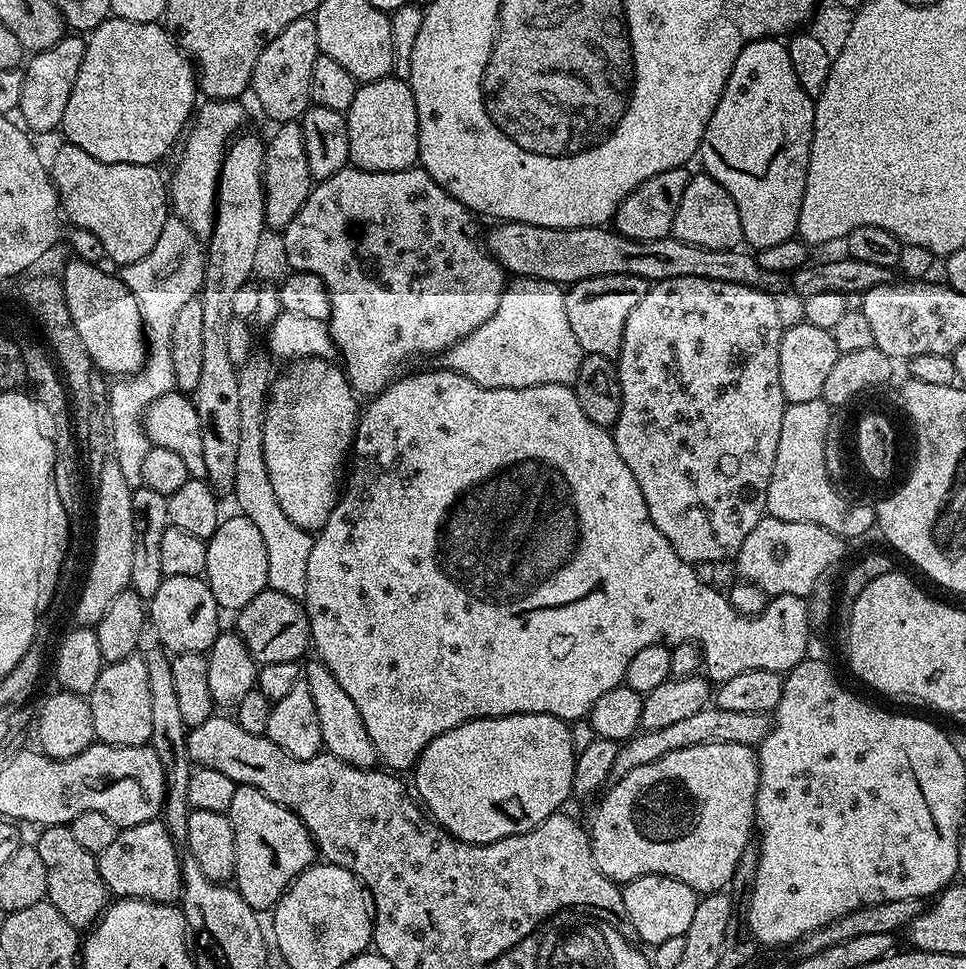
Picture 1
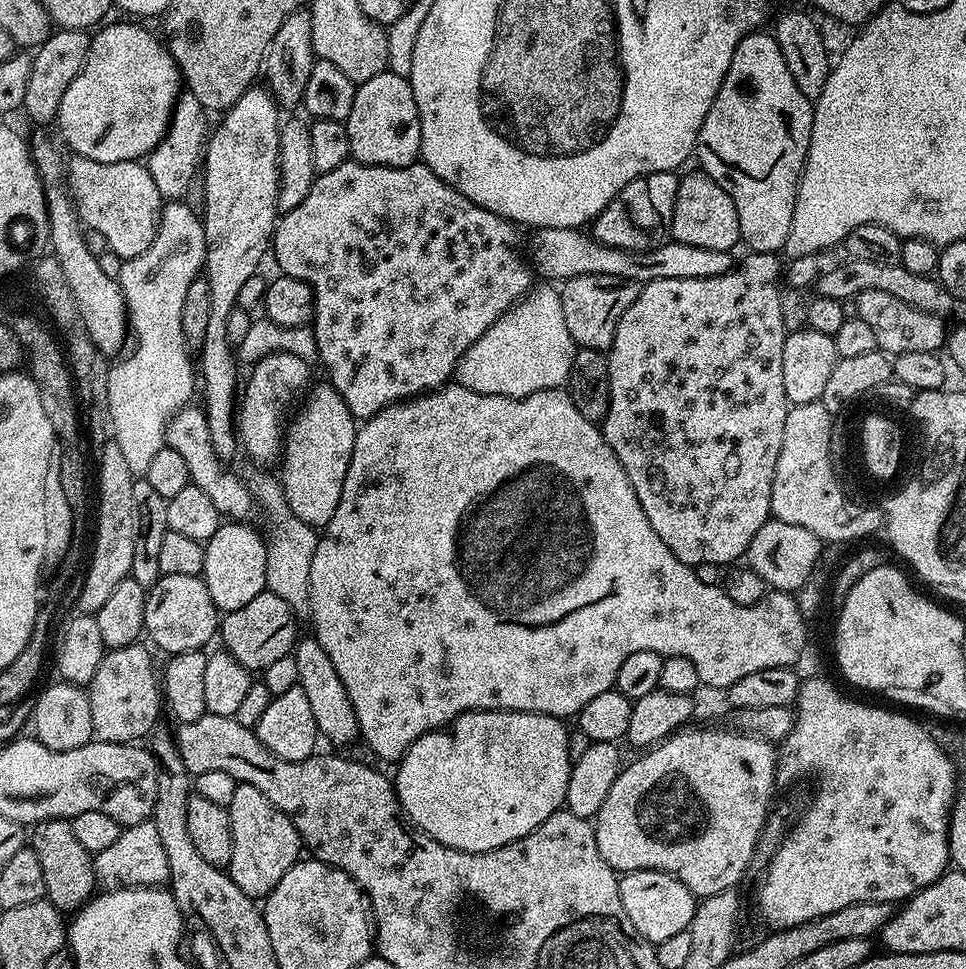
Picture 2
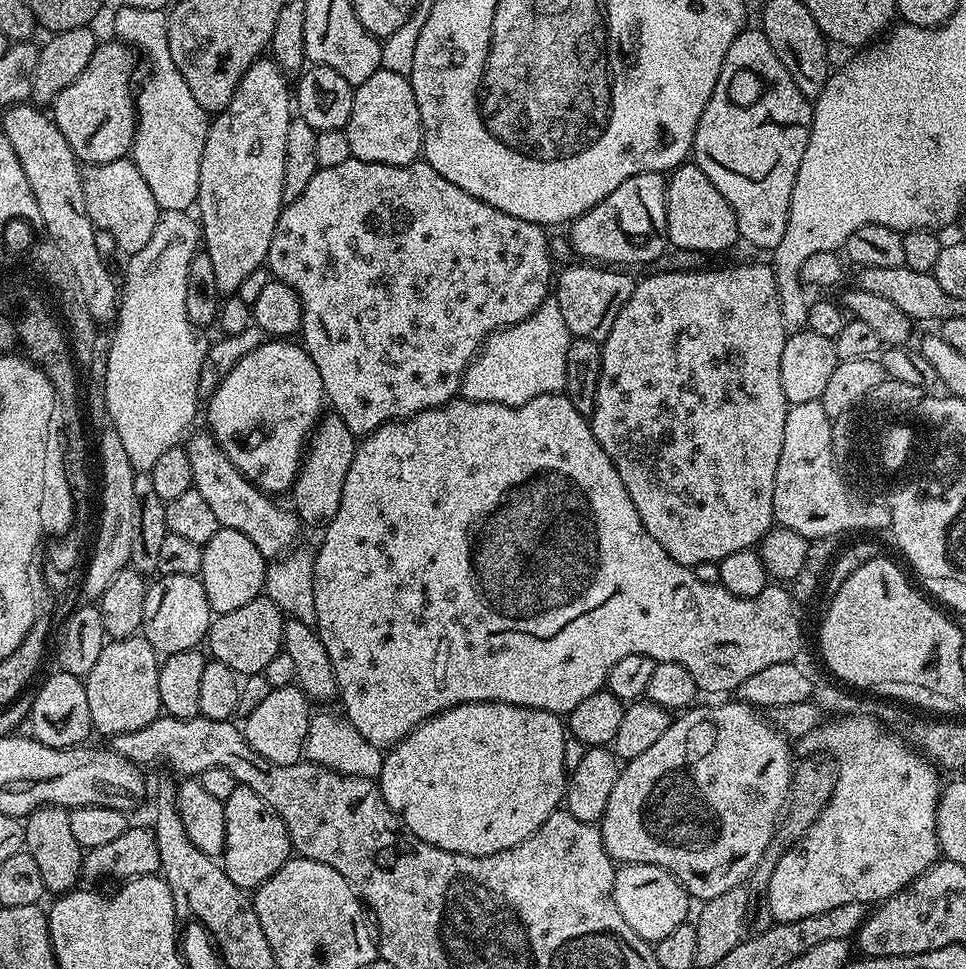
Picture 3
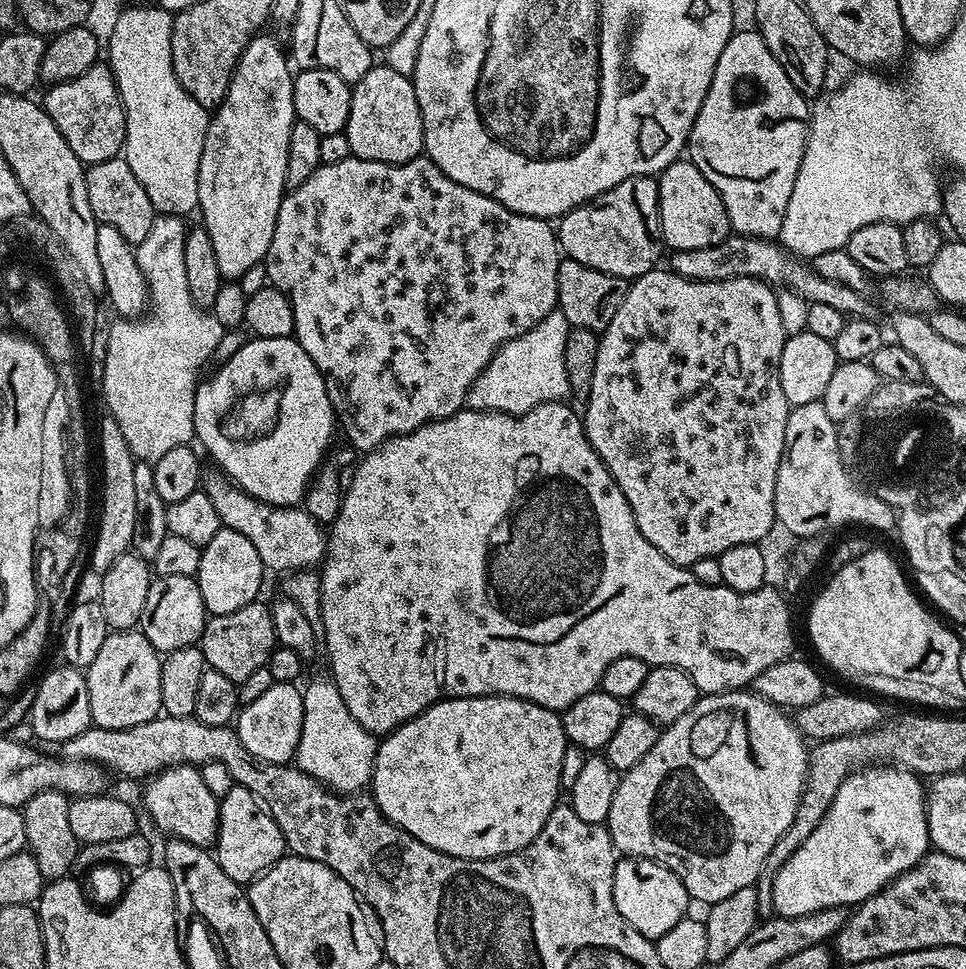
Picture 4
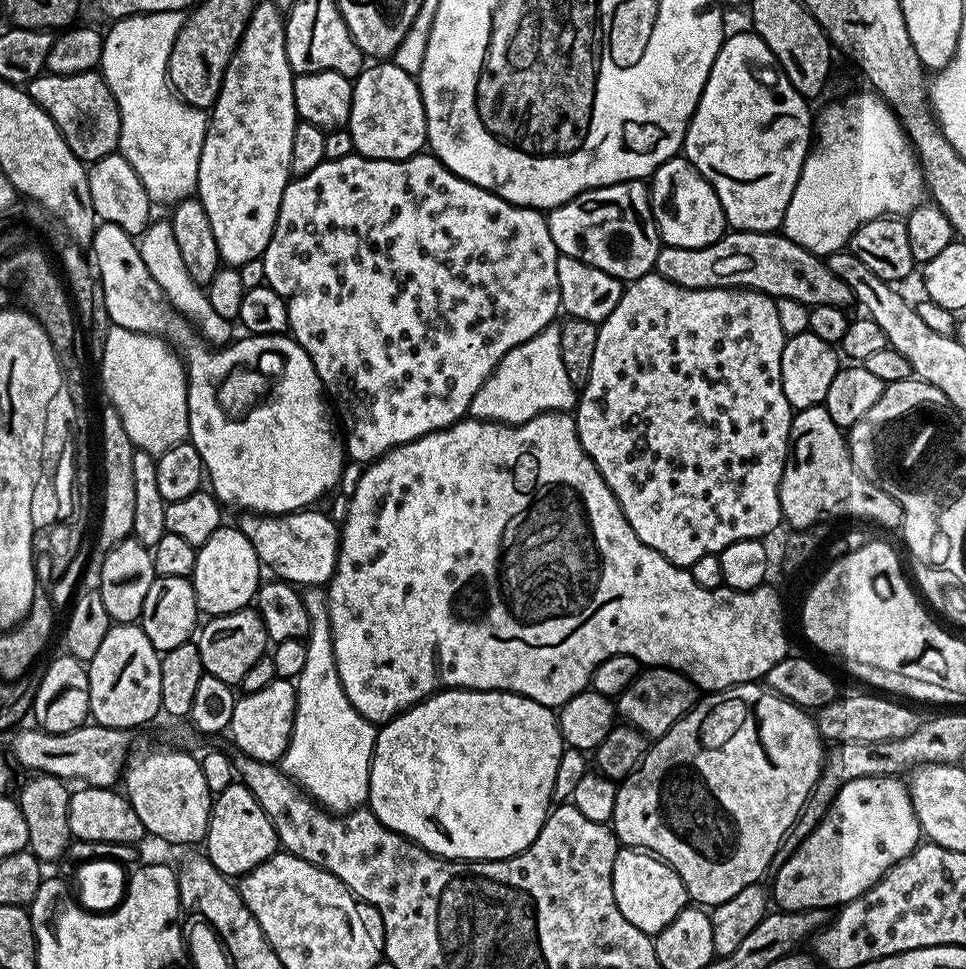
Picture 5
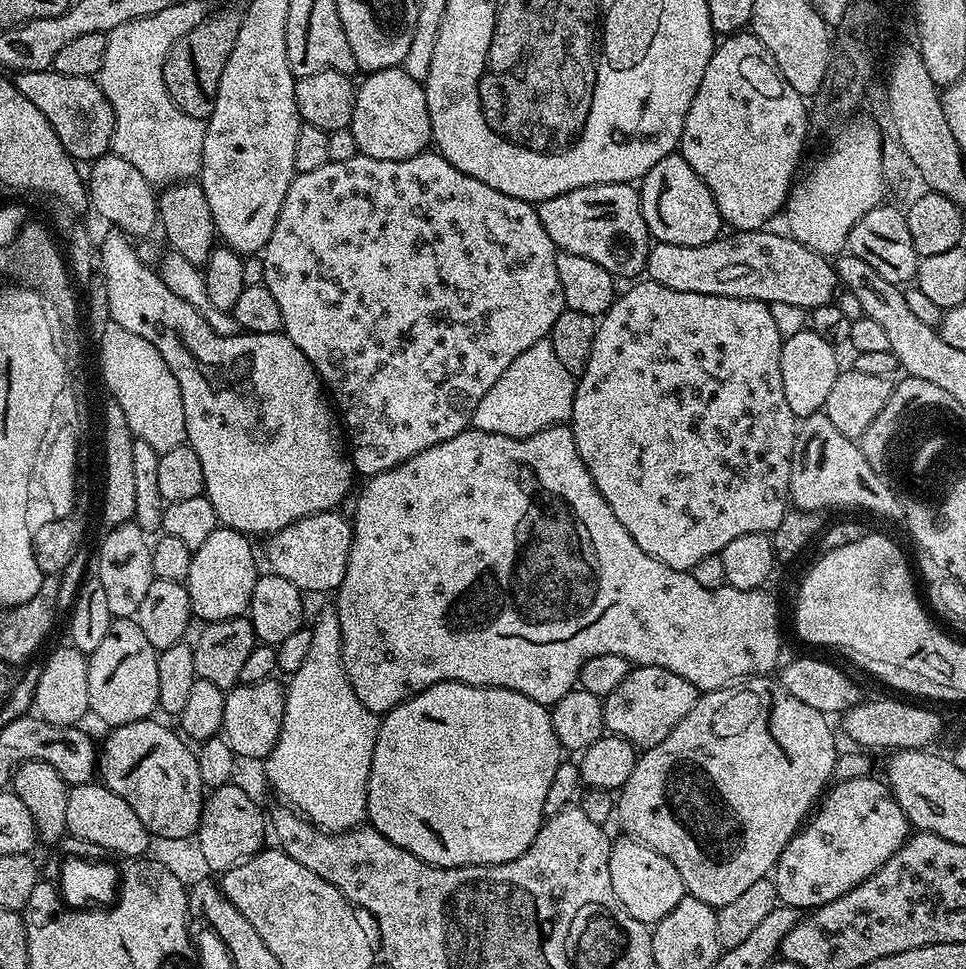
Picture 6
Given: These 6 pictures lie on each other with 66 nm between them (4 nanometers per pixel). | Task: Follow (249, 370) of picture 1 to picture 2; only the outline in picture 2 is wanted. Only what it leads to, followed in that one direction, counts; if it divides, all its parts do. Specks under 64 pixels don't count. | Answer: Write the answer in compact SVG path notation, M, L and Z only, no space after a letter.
M260 466L251 470L253 472L249 476L243 477L244 485L250 490L255 507L264 511L264 520L268 523L265 589L278 594L278 598L282 598L292 612L307 613L310 606L310 562L314 562L314 550L320 541L317 529L302 522L302 518L290 510L279 475L272 473L271 476L268 470Z

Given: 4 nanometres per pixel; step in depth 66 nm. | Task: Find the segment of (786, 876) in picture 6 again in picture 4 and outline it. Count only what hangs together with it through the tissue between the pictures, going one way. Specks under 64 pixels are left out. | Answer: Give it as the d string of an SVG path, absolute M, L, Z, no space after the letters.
M869 766L848 776L838 786L830 810L818 822L818 830L790 854L790 862L774 878L772 907L778 916L801 916L830 906L848 908L869 900L901 874L908 872L930 851L928 843L928 802L926 784L915 772L895 766Z

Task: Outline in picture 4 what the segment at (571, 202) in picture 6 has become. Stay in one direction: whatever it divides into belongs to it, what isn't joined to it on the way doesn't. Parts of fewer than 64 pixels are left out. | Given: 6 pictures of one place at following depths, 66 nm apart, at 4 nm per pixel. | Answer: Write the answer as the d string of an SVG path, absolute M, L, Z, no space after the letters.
M635 176L626 178L626 182L618 182L610 190L606 190L593 200L579 204L564 216L559 217L556 238L561 253L574 262L582 262L582 266L590 266L594 270L602 270L611 276L621 276L623 280L633 281L637 276L652 271L661 263L660 248L660 211L658 210L658 183L651 176Z

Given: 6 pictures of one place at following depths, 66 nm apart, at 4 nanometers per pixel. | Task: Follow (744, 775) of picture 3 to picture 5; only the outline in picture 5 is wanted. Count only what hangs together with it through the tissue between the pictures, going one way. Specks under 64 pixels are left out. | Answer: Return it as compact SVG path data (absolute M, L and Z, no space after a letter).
M763 683L739 684L697 699L696 705L653 744L640 765L619 781L610 821L617 841L625 848L638 848L666 861L700 906L730 902L746 886L761 883L824 765L826 744L820 739L815 719Z

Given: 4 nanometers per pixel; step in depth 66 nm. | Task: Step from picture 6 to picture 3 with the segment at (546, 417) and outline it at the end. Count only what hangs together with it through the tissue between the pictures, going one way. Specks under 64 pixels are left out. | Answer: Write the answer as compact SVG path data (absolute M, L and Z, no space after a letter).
M556 299L544 300L538 311L530 314L530 318L511 324L509 328L501 328L500 331L488 337L488 341L481 346L476 357L468 363L460 383L459 395L470 402L498 402L502 406L517 408L530 402L530 398L538 398L542 394L563 393L566 382L566 350L573 339L572 333L569 332L562 318L562 310L558 310Z

